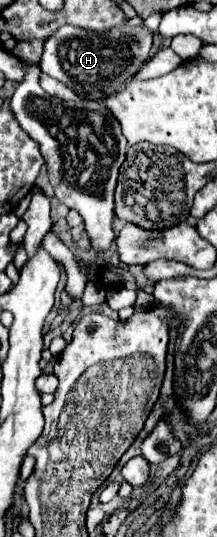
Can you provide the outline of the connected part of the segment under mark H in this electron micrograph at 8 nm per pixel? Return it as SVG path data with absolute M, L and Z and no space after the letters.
M122 23L106 31L88 31L62 25L44 39L40 69L56 81L68 85L82 99L106 99L126 87L136 71L150 59L154 33L142 23Z

